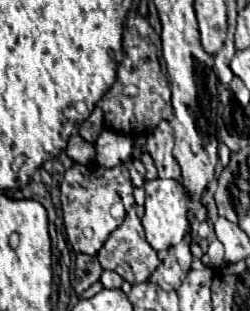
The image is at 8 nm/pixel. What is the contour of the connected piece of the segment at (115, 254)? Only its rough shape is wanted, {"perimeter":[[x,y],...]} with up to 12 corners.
{"perimeter":[[134,204],[98,252],[104,270],[142,284],[158,268]]}

